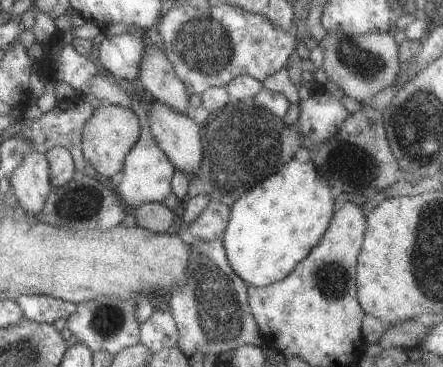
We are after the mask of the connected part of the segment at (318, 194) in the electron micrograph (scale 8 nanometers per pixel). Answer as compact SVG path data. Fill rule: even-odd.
M292 157L276 173L271 173L234 199L229 206L227 224L219 240L236 277L246 285L267 286L286 277L294 269L294 265L307 256L306 253L326 231L333 213L334 199L330 196L328 180L322 177L311 161L304 163Z

